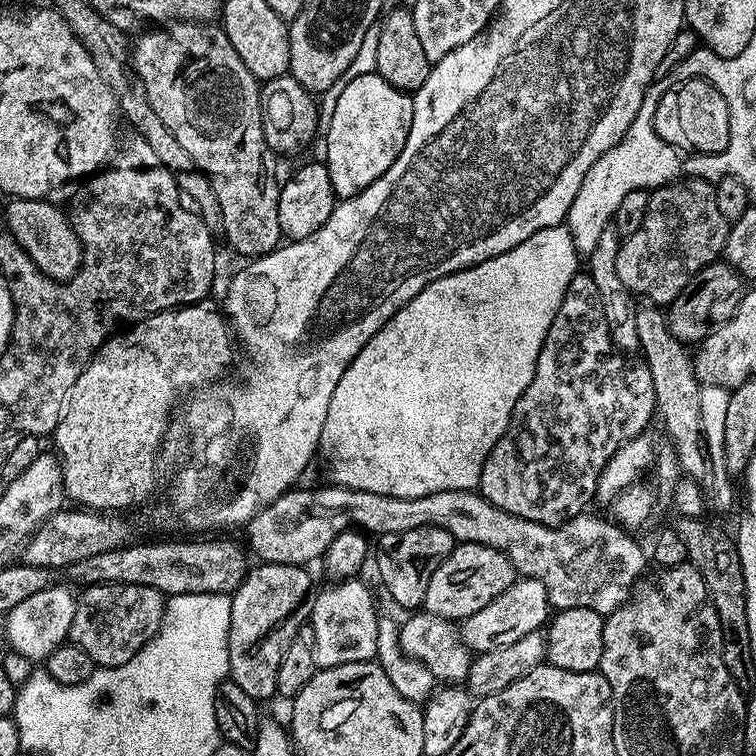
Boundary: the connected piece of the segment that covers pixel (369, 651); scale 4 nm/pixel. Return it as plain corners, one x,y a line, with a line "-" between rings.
353,578
333,583
333,588
324,588
315,593
312,602
310,623
314,630
314,658
317,669
333,668
350,662
375,661
378,650
378,604
372,601
372,592
363,584
363,579

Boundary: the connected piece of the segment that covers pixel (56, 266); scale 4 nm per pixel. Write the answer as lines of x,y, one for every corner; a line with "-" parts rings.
13,199
2,214
10,226
10,234
14,234
18,246
26,250
40,273
51,280
67,282
73,280
79,272
80,263
84,260
84,248
80,245
73,221
68,221
62,209
48,202
50,201
43,199

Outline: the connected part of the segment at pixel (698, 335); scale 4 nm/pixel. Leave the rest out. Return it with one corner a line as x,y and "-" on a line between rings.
717,262
706,266
689,282
682,294
667,309
668,325
674,334
686,346
699,345
716,328
721,328
738,310
746,291
746,281
735,268
727,262

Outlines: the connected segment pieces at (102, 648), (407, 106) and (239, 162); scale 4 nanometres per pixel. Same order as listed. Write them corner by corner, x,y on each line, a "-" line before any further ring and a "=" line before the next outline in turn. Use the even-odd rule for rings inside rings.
105,583
89,584
83,591
84,593
79,593
74,610
74,622
70,626
68,634
71,643
76,644
82,650
86,650
86,654
90,654
90,658
97,666
117,668
126,662
130,662
130,658
134,658
134,654
138,654
138,650
142,650
142,646
149,644
160,631
160,623
164,617
166,603
164,593
154,590
150,586
=
376,72
345,83
335,96
336,105
328,120
328,141
324,144
323,159
335,195
347,198
366,190
394,166
398,154
402,154
402,146
406,146
406,138
410,138
414,106
409,93
396,89
=
173,20
163,26
153,28
156,28
153,32
142,33
137,40
134,40
130,48
130,63
136,73
137,80
146,90
150,110
154,110
154,114
158,114
158,119
162,121
162,126
166,126
166,130
170,130
170,134
174,134
174,138
178,138
182,150
186,150
186,154
190,154
193,165
208,177
210,186
214,190
214,198
218,198
222,232
228,235
233,250
240,256
248,256
244,258
265,256
267,252
273,252
275,248
281,247
282,244
282,233
278,222
279,196
282,184
280,180
276,181
277,157
272,149
268,147
264,137
264,113
260,111
261,85
256,77
250,74
250,70
246,70
246,62
242,62
242,58
238,58
238,50
234,50
234,46
230,46
230,38
226,38
223,27
219,23
201,22
199,20

